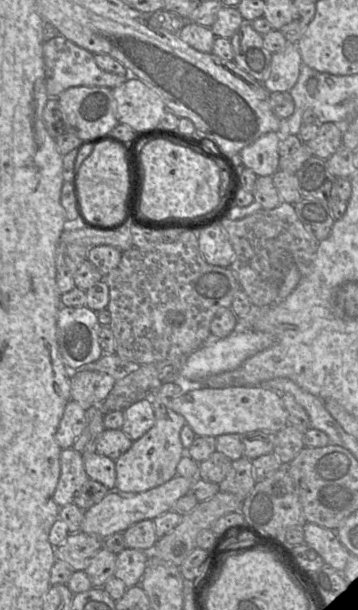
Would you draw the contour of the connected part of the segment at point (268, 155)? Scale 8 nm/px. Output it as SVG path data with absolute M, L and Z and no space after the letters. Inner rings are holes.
M268 132L253 144L243 148L240 156L245 167L251 169L257 176L272 176L279 170L279 144L282 134Z

